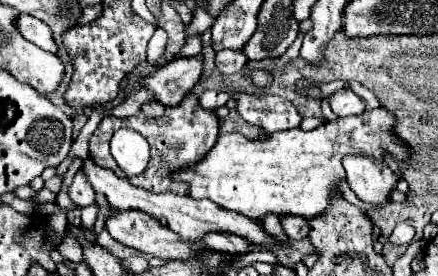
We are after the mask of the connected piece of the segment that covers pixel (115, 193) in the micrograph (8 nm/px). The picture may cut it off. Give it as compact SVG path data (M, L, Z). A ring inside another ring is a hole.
M89 158L81 166L83 174L87 174L87 180L91 182L95 194L103 194L111 206L117 210L141 210L153 218L165 218L169 222L169 228L179 234L179 238L187 238L187 242L201 242L211 232L231 232L235 236L247 238L253 244L275 244L277 238L269 234L261 222L255 222L255 218L243 218L243 214L235 214L229 210L223 210L221 206L215 206L211 200L193 200L191 196L177 196L177 194L151 194L143 188L133 186L127 178L117 178L111 170L103 166L95 166Z

